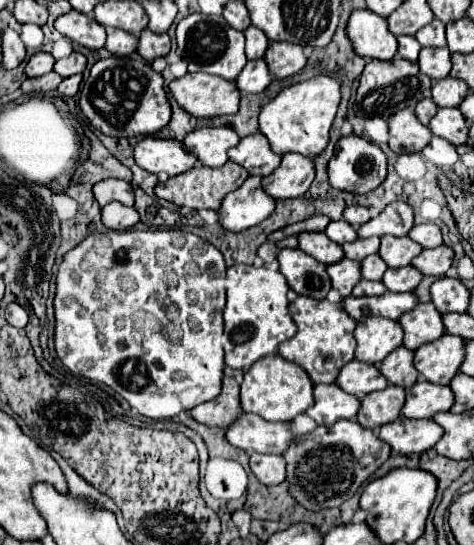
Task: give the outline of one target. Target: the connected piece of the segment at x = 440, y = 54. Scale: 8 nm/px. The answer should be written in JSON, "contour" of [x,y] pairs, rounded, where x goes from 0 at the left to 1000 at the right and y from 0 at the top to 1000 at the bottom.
{"contour":[[[941,86],[932,90],[890,90],[886,94],[886,105],[882,105],[882,119],[886,119],[886,130],[895,138],[903,138],[911,149],[924,149],[924,145],[937,145],[945,141],[949,134],[949,97]]]}

